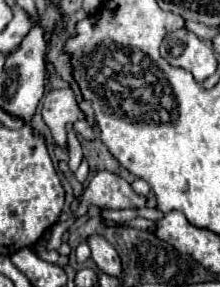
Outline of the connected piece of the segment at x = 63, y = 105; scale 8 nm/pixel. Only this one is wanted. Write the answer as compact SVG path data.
M69 88L63 90L53 90L43 98L41 106L41 116L43 122L49 126L51 134L55 136L55 144L61 148L67 148L67 138L65 138L65 124L73 124L83 118L83 112L77 106L75 94Z

